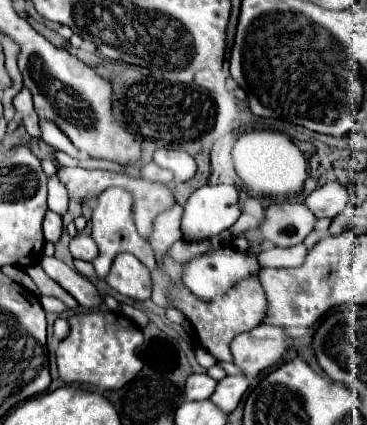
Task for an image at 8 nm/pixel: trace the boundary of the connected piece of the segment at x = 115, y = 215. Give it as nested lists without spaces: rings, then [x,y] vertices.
[[[107,188],[105,192],[99,194],[95,206],[93,206],[93,240],[99,246],[99,258],[93,260],[93,266],[97,270],[99,278],[105,278],[109,274],[109,268],[115,260],[115,256],[119,252],[131,252],[133,256],[137,256],[143,264],[147,264],[149,270],[155,268],[155,256],[151,246],[137,234],[135,222],[133,222],[133,194],[125,188]]]

